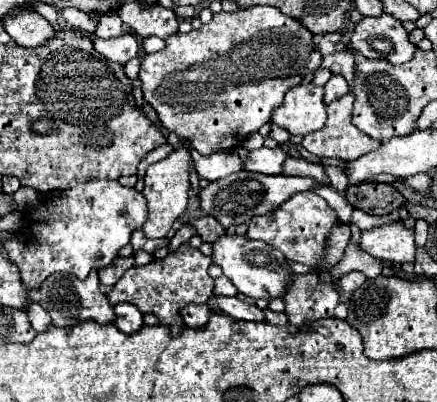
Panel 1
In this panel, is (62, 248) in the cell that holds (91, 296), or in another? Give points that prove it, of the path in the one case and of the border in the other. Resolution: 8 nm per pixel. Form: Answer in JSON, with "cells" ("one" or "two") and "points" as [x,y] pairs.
{"cells":"two","points":[[39,286],[55,272],[68,272],[78,277],[78,279],[84,280],[93,270],[97,270]]}

